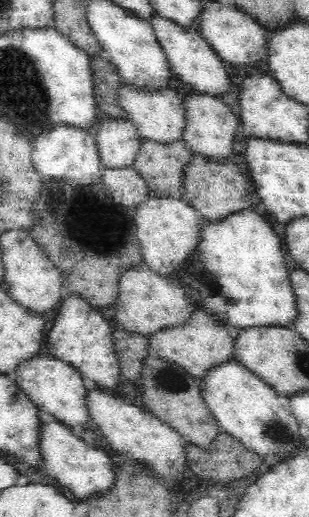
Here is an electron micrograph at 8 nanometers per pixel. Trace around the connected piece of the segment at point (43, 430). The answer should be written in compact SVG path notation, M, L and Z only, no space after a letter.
M39 421L37 428L38 451L41 457L41 465L44 471L54 477L62 487L69 487L70 491L80 501L84 501L89 495L107 490L114 481L115 459L112 459L104 451L94 449L83 439L80 439L78 431L72 427L55 421Z

